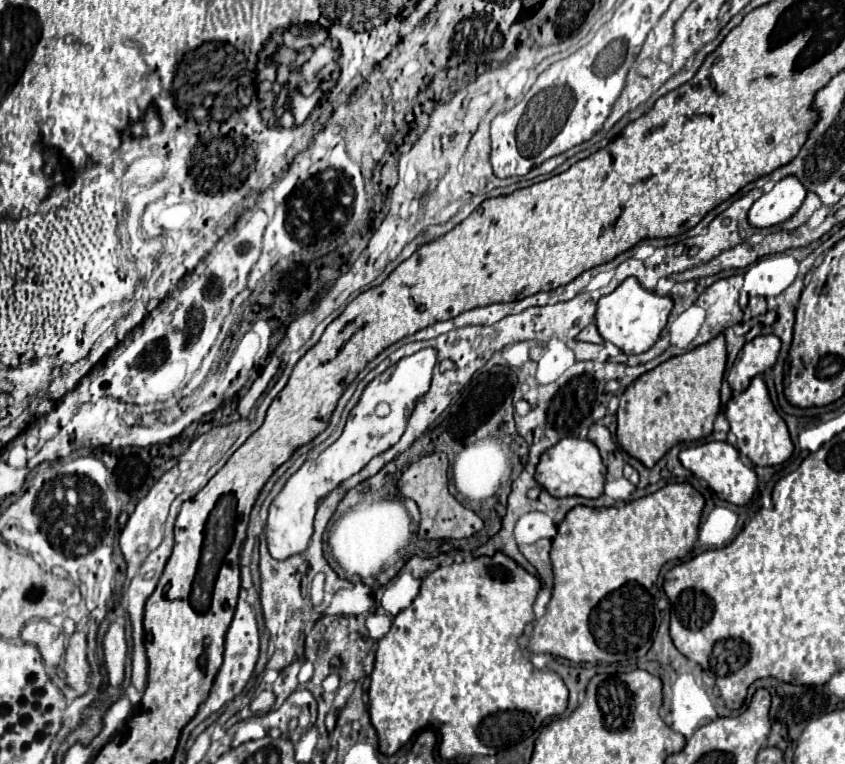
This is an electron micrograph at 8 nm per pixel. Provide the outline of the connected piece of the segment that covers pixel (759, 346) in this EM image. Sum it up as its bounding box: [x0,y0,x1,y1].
[728,334,780,394]

